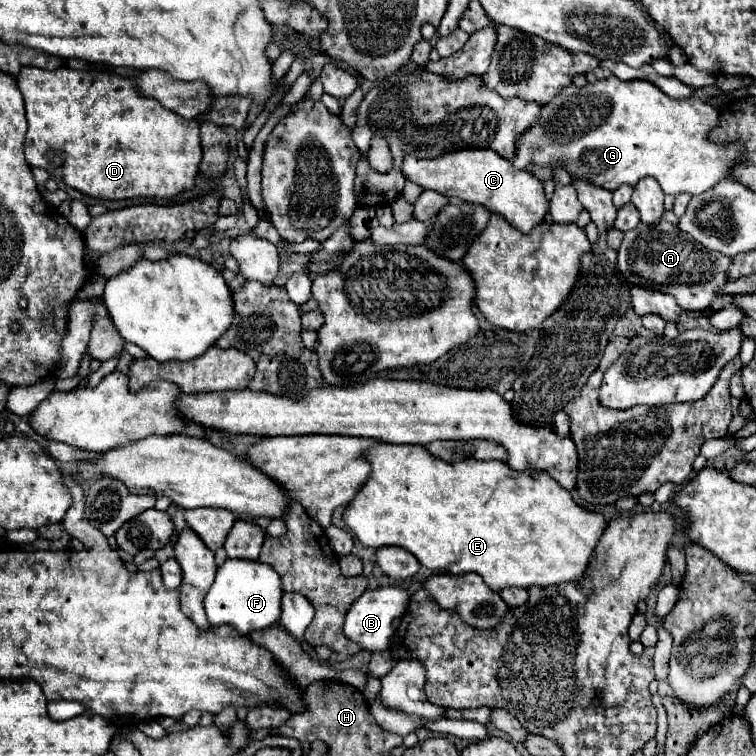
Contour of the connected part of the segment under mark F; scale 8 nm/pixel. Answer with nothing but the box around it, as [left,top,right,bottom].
[205,560,281,634]

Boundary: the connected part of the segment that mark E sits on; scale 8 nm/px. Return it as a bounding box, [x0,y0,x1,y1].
[343,444,607,592]

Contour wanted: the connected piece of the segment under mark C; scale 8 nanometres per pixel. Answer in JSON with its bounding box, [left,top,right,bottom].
[401,150,549,232]

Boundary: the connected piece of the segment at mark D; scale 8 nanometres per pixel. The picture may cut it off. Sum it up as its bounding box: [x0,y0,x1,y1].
[17,68,201,200]

